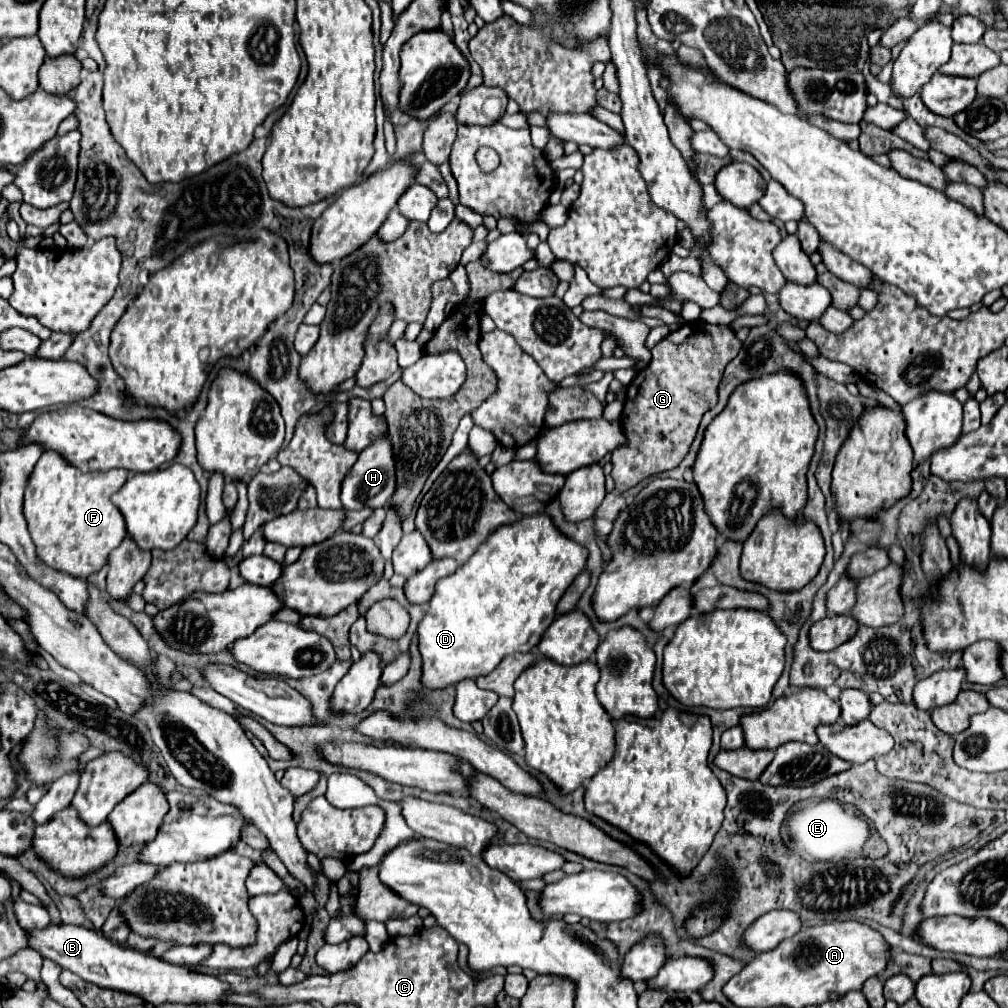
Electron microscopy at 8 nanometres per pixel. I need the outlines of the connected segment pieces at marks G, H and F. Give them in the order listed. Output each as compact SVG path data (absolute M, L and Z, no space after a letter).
M703 320L691 322L689 328L685 322L651 348L653 358L649 366L627 386L625 408L621 414L625 444L611 456L611 476L617 492L625 492L643 478L681 464L697 436L703 414L717 404L717 386L723 378L723 370L727 362L737 356L739 348L741 340L731 326L717 326Z
M379 438L367 446L355 466L347 472L341 484L341 504L345 510L363 510L363 508L383 508L395 490L395 462L391 452L389 438Z
M45 450L31 472L23 504L37 556L47 566L71 576L87 578L97 572L97 568L107 562L109 552L127 536L123 514L111 502L111 494L119 490L127 478L129 474L123 468L83 474L59 452Z

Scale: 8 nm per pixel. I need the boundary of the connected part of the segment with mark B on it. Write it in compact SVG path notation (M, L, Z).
M49 924L43 932L31 932L29 938L33 950L37 950L43 958L57 962L61 968L71 970L73 974L81 976L83 980L95 986L137 994L145 1002L151 1002L153 1006L165 1002L179 1002L179 1004L221 1002L223 996L231 992L231 986L215 976L189 970L187 966L175 966L165 960L147 956L143 952L121 948L103 934L87 930L83 926Z

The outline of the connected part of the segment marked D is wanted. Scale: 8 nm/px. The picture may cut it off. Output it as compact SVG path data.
M533 514L515 520L513 524L499 526L479 546L467 564L459 566L455 574L439 580L435 594L429 602L429 612L419 622L419 652L423 656L423 684L427 688L445 688L465 678L489 674L503 656L513 652L535 650L543 632L555 620L557 602L569 584L587 566L589 550L567 538L551 520L549 514Z

